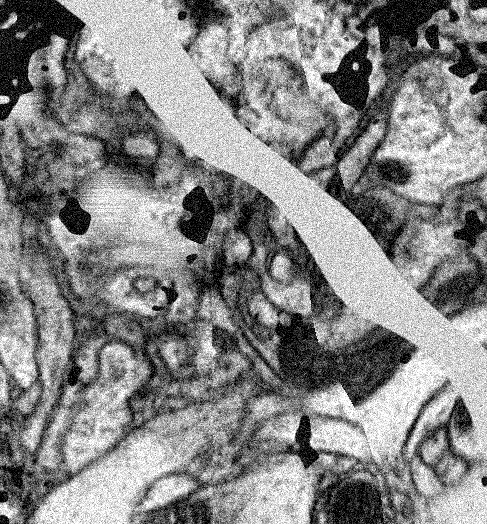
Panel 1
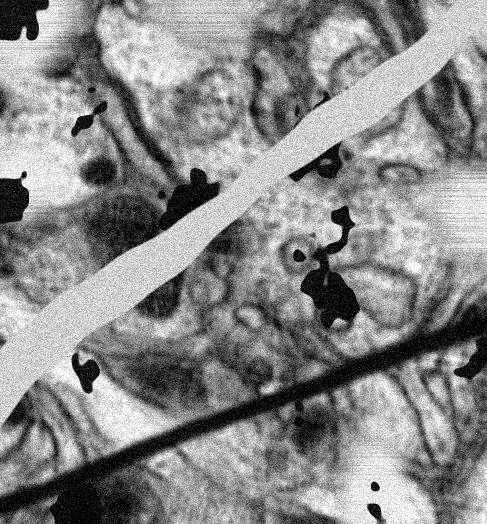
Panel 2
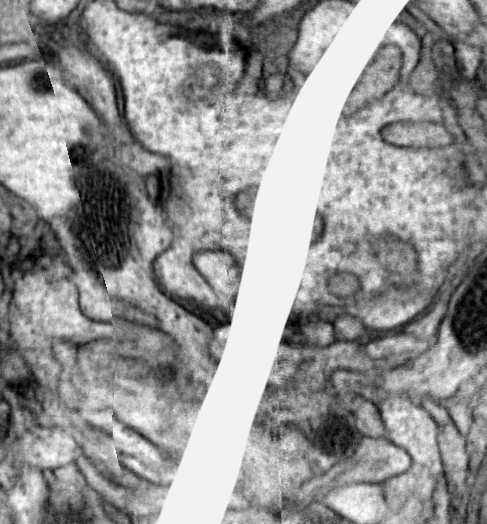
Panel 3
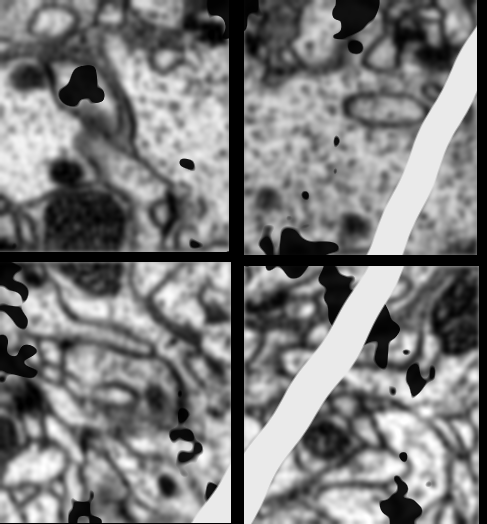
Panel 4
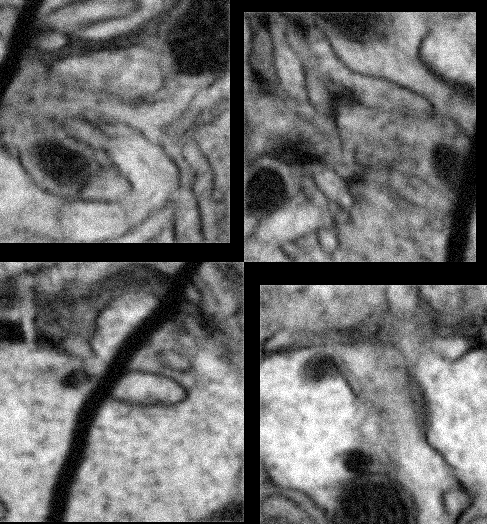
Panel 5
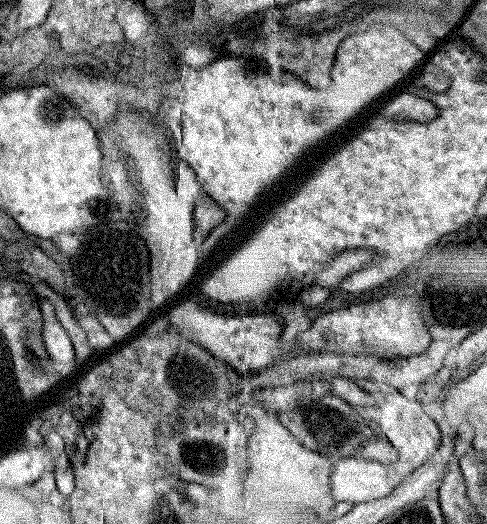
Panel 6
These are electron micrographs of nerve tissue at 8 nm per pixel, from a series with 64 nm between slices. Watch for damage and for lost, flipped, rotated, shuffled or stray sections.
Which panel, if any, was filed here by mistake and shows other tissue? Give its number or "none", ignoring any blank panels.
none

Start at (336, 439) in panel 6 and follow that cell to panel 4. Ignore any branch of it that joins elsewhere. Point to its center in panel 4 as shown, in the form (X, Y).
(323, 444)

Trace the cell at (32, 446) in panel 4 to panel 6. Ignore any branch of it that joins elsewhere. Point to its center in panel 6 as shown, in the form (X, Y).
(16, 473)

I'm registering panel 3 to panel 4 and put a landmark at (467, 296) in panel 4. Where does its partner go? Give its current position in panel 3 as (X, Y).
(486, 300)

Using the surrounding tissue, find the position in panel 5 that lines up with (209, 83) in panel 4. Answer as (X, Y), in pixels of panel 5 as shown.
(10, 384)

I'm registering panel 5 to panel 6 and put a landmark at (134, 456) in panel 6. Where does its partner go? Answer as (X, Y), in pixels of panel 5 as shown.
(397, 248)

